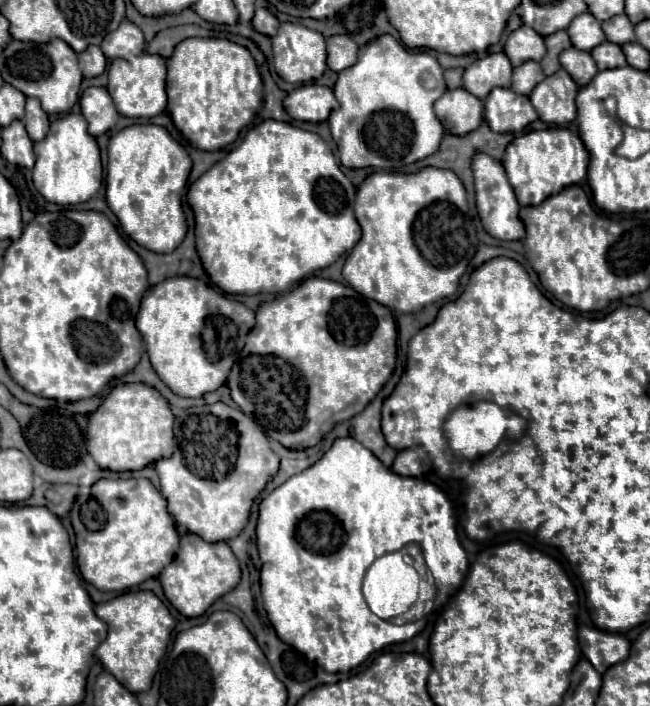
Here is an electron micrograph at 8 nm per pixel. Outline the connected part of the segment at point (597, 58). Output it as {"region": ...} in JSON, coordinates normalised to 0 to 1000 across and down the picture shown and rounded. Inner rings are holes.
{"region":[[[926,59],[908,76],[911,76],[914,88],[920,91],[920,99],[935,99],[935,96],[948,96],[948,93],[963,91],[957,68],[951,62],[942,62],[942,59]]]}

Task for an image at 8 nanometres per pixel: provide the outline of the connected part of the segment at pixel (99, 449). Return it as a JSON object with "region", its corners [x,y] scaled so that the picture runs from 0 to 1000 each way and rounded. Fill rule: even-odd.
{"region":[[[188,544],[172,550],[172,555],[160,564],[160,569],[151,575],[148,584],[135,589],[135,618],[132,632],[135,643],[148,652],[154,663],[172,666],[172,669],[194,669],[194,666],[218,666],[222,660],[246,652],[262,649],[268,640],[268,612],[265,612],[268,589],[262,584],[262,572],[249,564],[249,558],[228,547],[228,544]]]}

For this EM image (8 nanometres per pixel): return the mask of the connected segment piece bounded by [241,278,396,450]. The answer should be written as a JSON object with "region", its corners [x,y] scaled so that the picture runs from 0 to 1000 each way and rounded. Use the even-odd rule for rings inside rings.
{"region":[[[474,394],[452,411],[403,431],[394,439],[394,460],[371,499],[371,507],[392,501],[431,504],[431,513],[422,518],[429,521],[442,511],[471,533],[471,595],[477,603],[465,603],[446,615],[418,612],[418,618],[434,620],[437,626],[431,629],[446,637],[486,632],[511,603],[554,586],[597,541],[609,516],[609,456],[603,442],[582,433],[582,445],[572,445],[563,422],[538,405],[517,402],[520,399],[502,394]],[[514,473],[526,473],[526,487]]]}

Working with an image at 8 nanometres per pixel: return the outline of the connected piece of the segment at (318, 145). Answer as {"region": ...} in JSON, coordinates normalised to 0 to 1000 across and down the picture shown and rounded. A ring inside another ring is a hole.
{"region":[[[409,170],[397,178],[391,178],[372,198],[369,207],[363,207],[345,227],[332,229],[317,246],[311,246],[305,252],[305,258],[298,258],[289,266],[286,283],[298,300],[298,314],[302,314],[302,354],[305,363],[311,368],[311,377],[317,382],[317,388],[323,391],[323,397],[351,416],[400,416],[400,414],[440,414],[449,405],[455,405],[465,394],[477,391],[486,382],[505,380],[511,377],[526,360],[538,357],[542,348],[548,348],[548,343],[554,340],[554,317],[545,309],[545,280],[548,280],[548,266],[545,261],[529,249],[529,244],[520,238],[517,224],[511,218],[511,212],[505,210],[505,204],[483,187],[455,181],[449,176],[440,173],[425,173],[425,170]]]}

